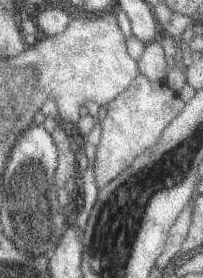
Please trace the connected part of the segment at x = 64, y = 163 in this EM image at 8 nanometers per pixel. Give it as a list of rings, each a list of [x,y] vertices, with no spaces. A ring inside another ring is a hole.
[[[58,117],[55,118],[55,121],[59,125],[56,125],[54,131],[50,134],[57,150],[57,165],[52,180],[56,188],[63,188],[63,184],[69,177],[77,176],[76,161],[78,156],[74,140],[65,133]]]

